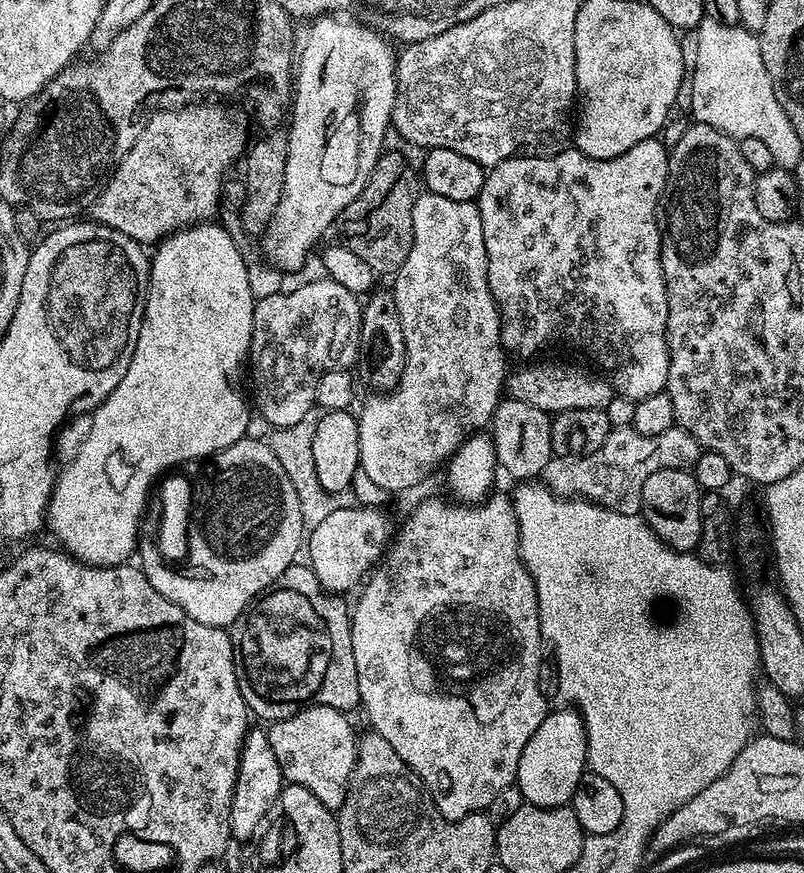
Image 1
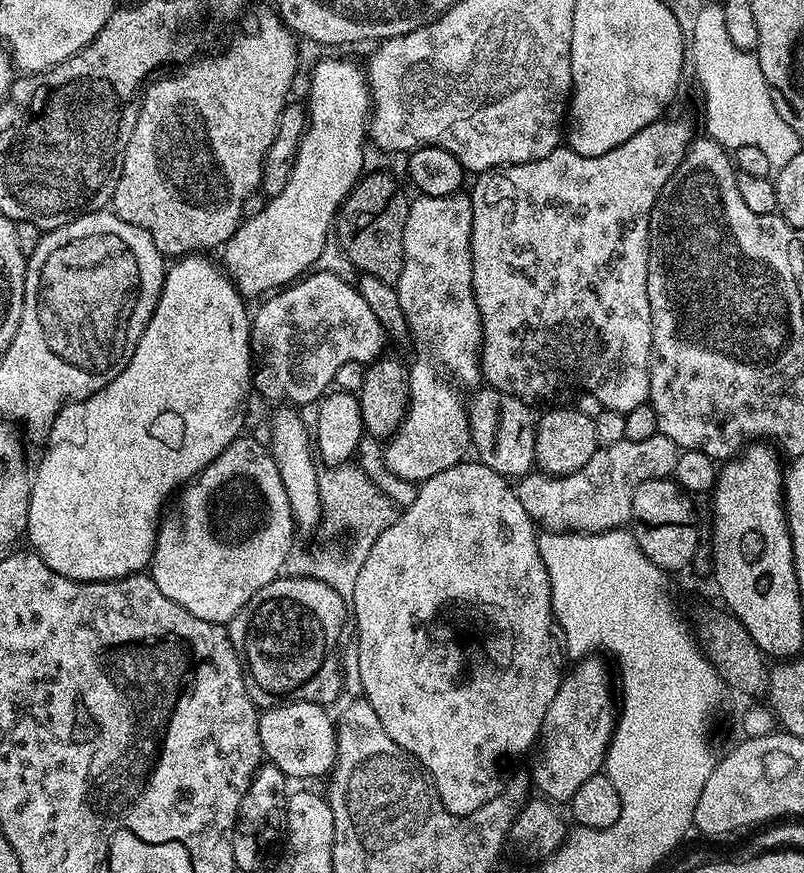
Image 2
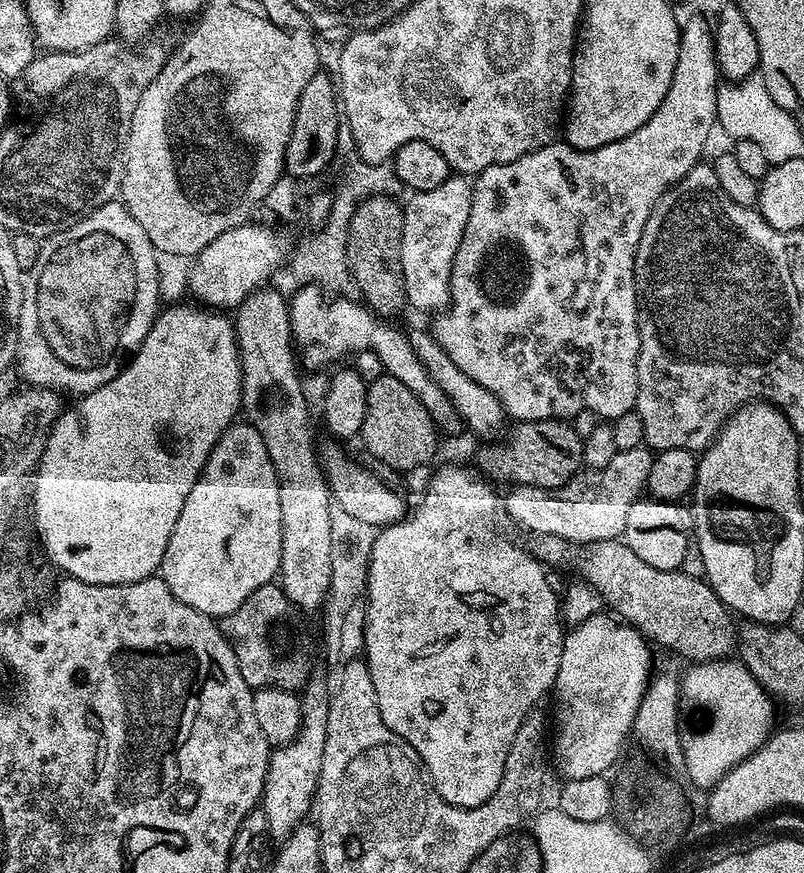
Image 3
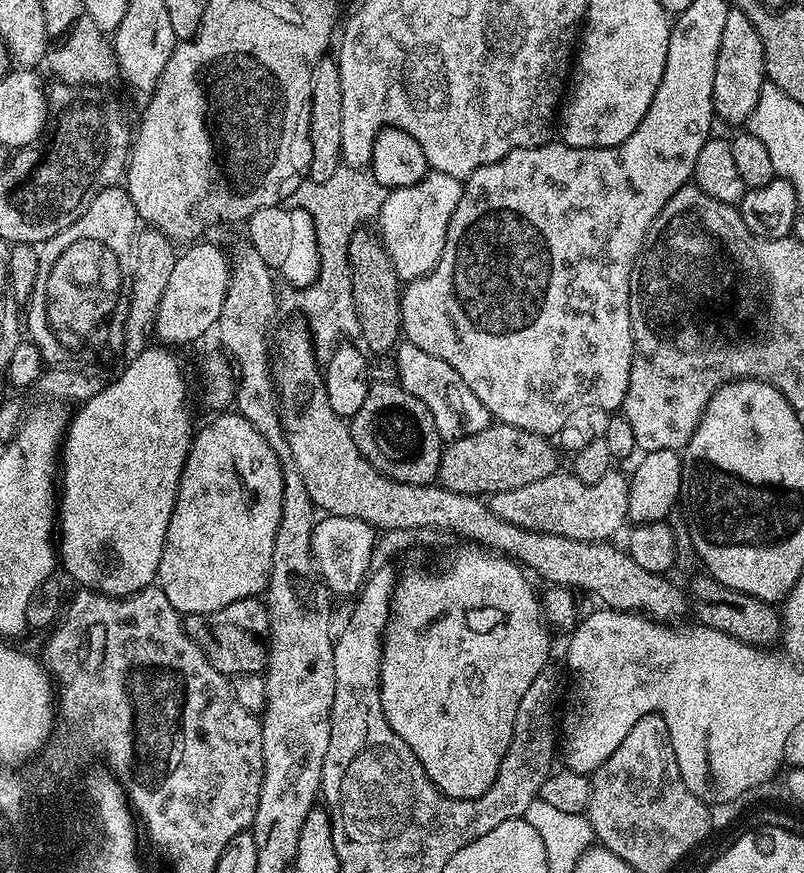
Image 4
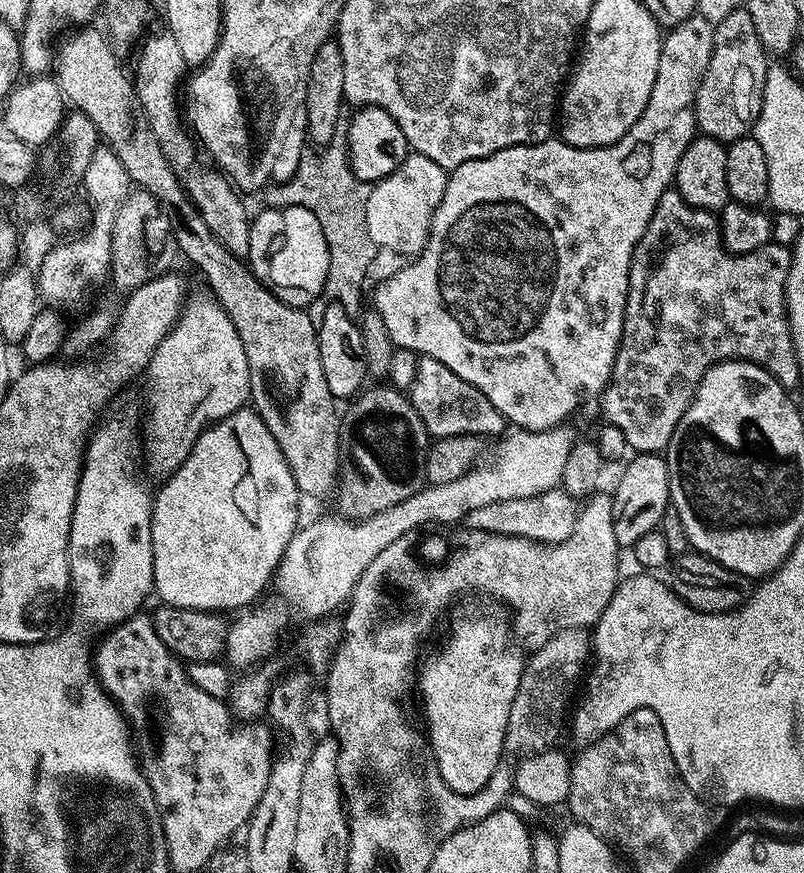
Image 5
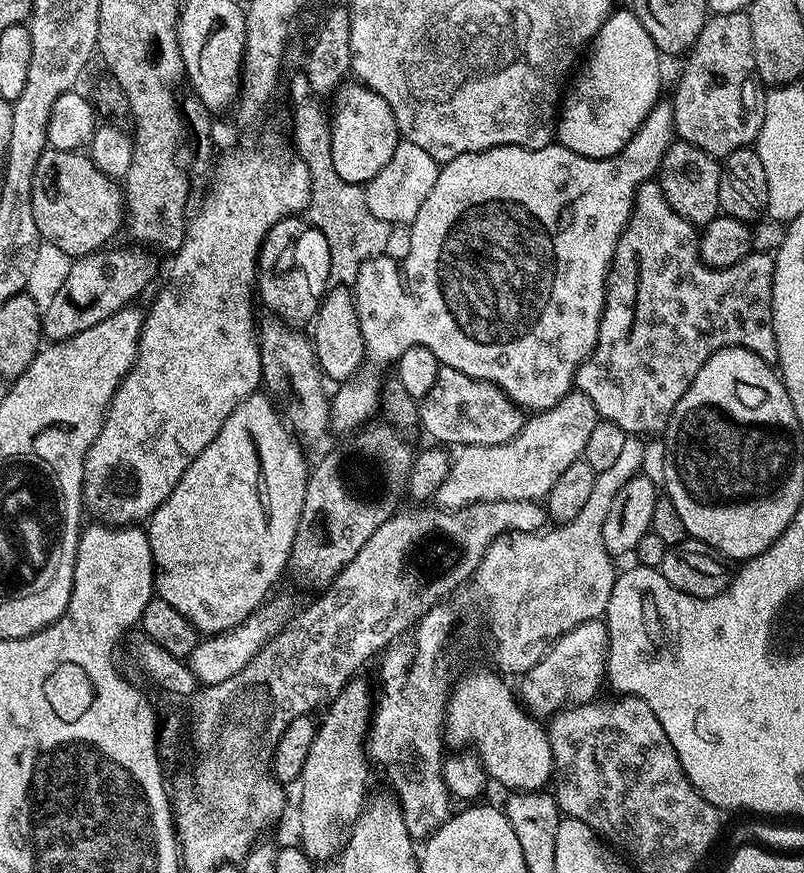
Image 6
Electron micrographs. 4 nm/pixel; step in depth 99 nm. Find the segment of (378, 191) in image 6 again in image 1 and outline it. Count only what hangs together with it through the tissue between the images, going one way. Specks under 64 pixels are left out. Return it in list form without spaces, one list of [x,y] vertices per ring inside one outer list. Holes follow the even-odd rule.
[[[421,191],[414,202],[414,242],[406,262],[402,262],[400,271],[395,273],[396,285],[390,288],[396,299],[398,314],[402,318],[402,338],[406,342],[406,364],[404,373],[396,387],[390,392],[372,394],[372,397],[358,411],[358,450],[360,451],[360,472],[376,488],[384,492],[404,492],[407,488],[416,488],[436,467],[447,465],[452,455],[460,449],[470,437],[487,429],[492,423],[492,415],[500,404],[506,388],[504,360],[506,353],[500,340],[500,312],[496,309],[494,298],[490,294],[488,281],[488,259],[486,258],[486,238],[482,234],[482,214],[473,201],[453,202],[451,198],[442,198],[442,194]]]

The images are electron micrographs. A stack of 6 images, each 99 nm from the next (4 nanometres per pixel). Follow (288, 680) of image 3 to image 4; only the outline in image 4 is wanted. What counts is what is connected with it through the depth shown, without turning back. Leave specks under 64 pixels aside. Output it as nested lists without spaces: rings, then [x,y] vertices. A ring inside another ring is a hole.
[[[251,596],[222,610],[193,612],[182,620],[184,632],[204,651],[206,658],[219,672],[229,678],[263,673],[268,662],[268,605],[263,599]]]

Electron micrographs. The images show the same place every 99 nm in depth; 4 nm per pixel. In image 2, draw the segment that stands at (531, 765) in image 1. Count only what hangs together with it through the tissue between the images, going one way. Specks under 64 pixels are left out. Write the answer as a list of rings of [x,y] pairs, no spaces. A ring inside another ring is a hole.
[[[584,658],[572,668],[572,673],[565,675],[558,686],[558,694],[550,702],[550,710],[546,710],[544,724],[540,727],[542,744],[544,740],[544,765],[530,780],[541,797],[552,802],[571,801],[573,794],[586,782],[586,778],[597,775],[605,767],[608,758],[608,743],[612,740],[614,727],[614,688],[608,685],[608,668],[600,658]]]

